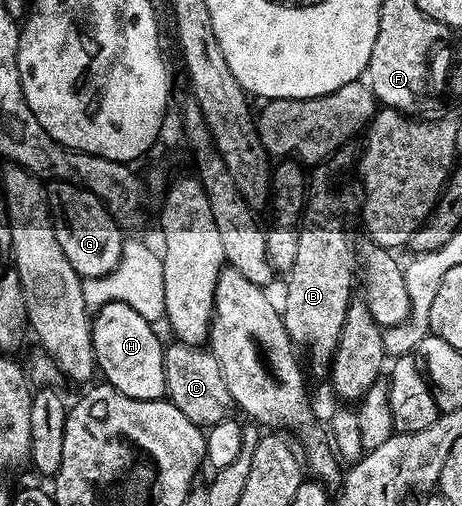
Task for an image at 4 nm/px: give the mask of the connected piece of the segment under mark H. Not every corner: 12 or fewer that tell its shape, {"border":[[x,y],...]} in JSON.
{"border":[[123,302],[96,309],[93,359],[136,400],[165,396],[156,327]]}

